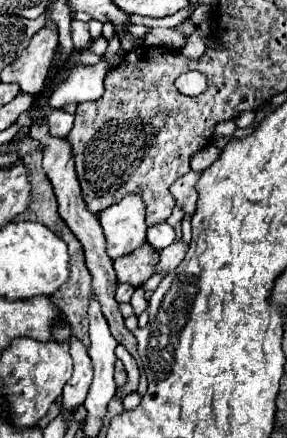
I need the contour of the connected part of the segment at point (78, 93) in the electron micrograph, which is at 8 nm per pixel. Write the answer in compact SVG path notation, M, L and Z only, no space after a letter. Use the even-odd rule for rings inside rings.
M102 57L96 65L76 65L68 77L52 91L50 105L62 107L66 103L96 101L104 93L104 77L110 69L108 57Z

